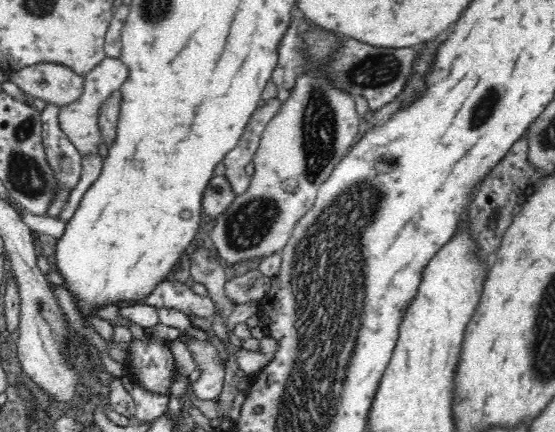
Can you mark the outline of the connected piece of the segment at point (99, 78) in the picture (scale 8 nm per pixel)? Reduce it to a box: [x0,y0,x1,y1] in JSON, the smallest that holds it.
[58,57,129,155]

